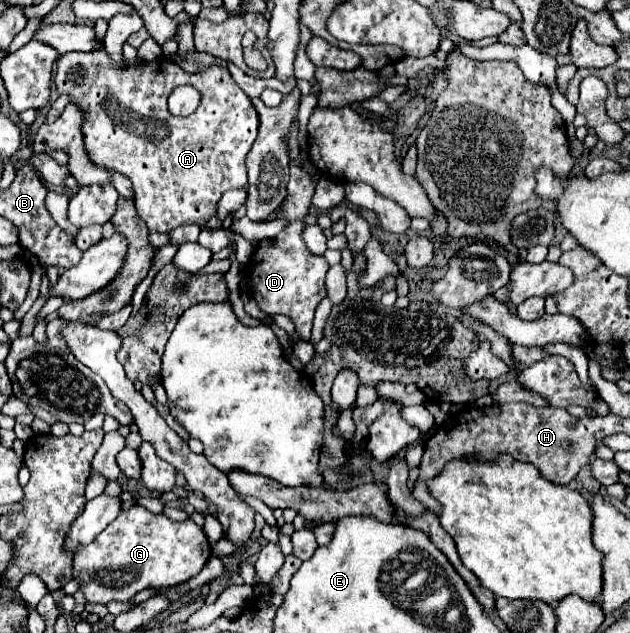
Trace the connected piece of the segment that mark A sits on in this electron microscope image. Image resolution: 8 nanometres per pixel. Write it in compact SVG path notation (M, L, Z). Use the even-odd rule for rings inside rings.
M71 51L57 59L55 89L59 95L67 95L71 103L81 107L81 133L91 161L121 173L131 181L135 191L133 203L149 231L165 233L187 223L203 225L215 215L217 203L225 191L249 187L245 157L257 139L259 115L251 103L251 97L245 95L225 67L207 67L197 73L187 73L169 57L137 63L123 59L121 67L117 67L107 51ZM187 83L197 83L201 103L193 115L175 117L167 109L167 97L175 87Z

